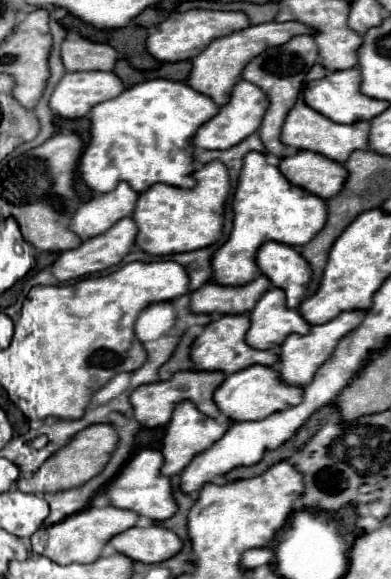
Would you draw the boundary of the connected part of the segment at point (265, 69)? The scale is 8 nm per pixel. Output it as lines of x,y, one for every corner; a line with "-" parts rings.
296,36
290,42
286,42
284,46
270,48
246,64
242,78
260,86
266,92
266,96
270,98
270,106
268,106
266,116
262,120
262,126
258,130
268,154
284,158
284,156
290,156
294,152
292,148
288,148
280,142
280,130
284,124
284,116
290,112
292,104
296,102
296,98
304,86
304,78
310,72
310,68
316,64
316,60
318,60
318,52
316,52
314,38
312,36

